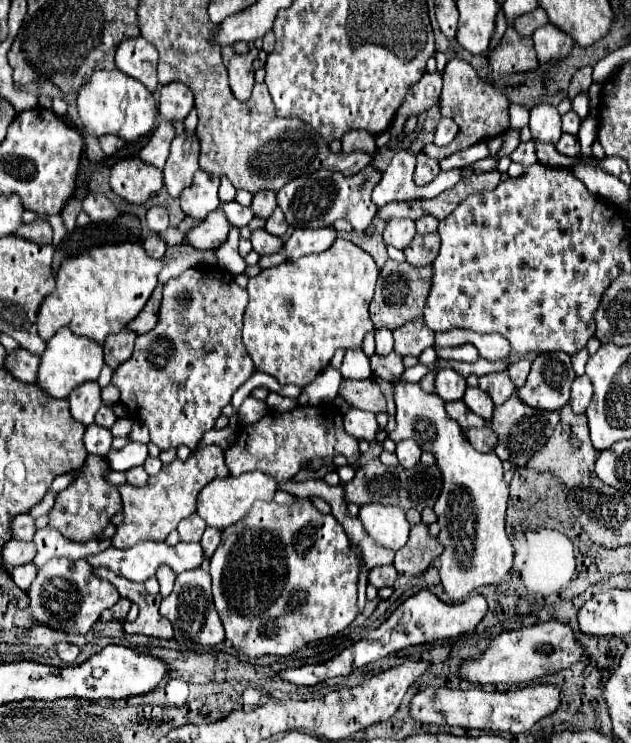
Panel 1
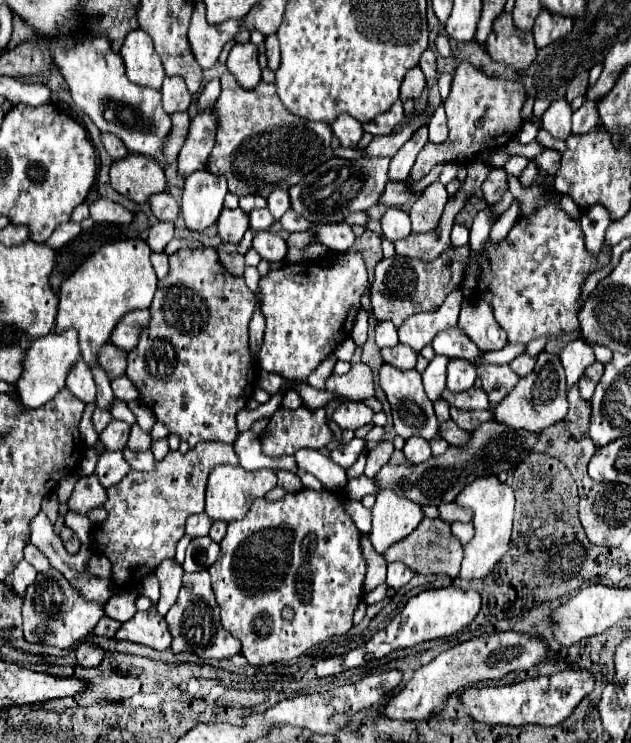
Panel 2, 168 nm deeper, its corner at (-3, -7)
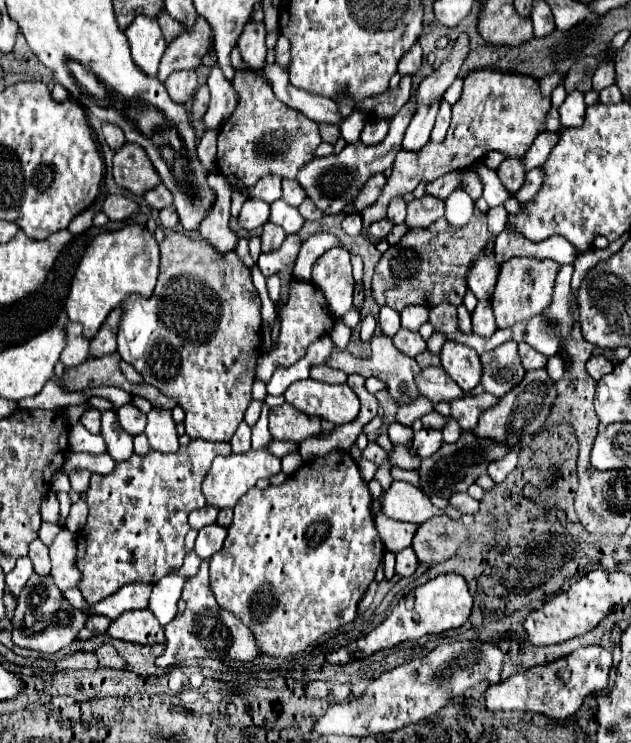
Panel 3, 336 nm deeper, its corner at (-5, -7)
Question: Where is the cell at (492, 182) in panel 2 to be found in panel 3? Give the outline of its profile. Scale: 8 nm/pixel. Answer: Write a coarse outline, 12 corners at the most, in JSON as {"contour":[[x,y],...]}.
{"contour":[[506,158],[496,172],[508,192],[524,184],[522,160]]}

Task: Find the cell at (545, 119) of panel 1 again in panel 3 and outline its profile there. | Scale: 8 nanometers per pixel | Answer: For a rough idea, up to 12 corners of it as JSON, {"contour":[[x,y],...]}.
{"contour":[[582,92],[566,96],[560,114],[560,128],[580,128],[584,122]]}

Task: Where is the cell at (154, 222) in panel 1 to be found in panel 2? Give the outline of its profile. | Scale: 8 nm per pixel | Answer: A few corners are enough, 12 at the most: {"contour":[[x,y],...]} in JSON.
{"contour":[[166,190],[150,196],[152,214],[174,222],[180,212]]}

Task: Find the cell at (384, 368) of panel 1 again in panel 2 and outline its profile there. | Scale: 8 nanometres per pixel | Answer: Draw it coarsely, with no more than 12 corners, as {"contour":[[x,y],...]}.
{"contour":[[406,344],[382,348],[382,360],[402,370],[414,368],[420,354]]}

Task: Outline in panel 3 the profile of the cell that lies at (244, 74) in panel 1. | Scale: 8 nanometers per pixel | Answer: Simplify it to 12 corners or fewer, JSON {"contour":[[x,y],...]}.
{"contour":[[248,22],[238,50],[252,70],[266,58],[264,24]]}

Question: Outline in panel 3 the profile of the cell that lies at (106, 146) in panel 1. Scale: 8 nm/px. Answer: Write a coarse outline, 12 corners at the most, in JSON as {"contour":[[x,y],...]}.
{"contour":[[102,124],[108,146],[114,152],[126,142],[124,132],[114,124]]}

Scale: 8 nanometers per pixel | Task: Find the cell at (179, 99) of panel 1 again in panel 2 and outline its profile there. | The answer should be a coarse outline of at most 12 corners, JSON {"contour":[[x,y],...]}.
{"contour":[[166,76],[162,92],[168,114],[188,110],[192,96],[180,76]]}

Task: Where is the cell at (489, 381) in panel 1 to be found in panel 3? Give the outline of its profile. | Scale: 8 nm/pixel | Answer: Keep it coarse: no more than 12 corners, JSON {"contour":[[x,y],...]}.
{"contour":[[516,344],[484,352],[484,390],[502,398],[522,382]]}

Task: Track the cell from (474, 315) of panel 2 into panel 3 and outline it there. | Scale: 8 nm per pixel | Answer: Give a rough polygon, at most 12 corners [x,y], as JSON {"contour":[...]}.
{"contour":[[478,300],[472,332],[488,338],[496,330],[490,300]]}

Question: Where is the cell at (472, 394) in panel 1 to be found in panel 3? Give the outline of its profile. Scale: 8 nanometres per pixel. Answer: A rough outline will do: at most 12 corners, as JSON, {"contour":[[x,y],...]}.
{"contour":[[442,368],[416,376],[420,394],[434,404],[462,398],[464,392]]}

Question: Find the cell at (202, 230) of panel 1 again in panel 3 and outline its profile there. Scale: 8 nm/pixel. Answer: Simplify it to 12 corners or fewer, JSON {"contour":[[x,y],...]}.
{"contour":[[248,198],[238,216],[244,230],[254,230],[268,220],[268,206]]}

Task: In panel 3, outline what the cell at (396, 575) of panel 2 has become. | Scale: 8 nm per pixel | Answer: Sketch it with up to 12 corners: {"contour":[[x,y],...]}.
{"contour":[[412,548],[396,556],[396,574],[408,578],[418,566]]}

